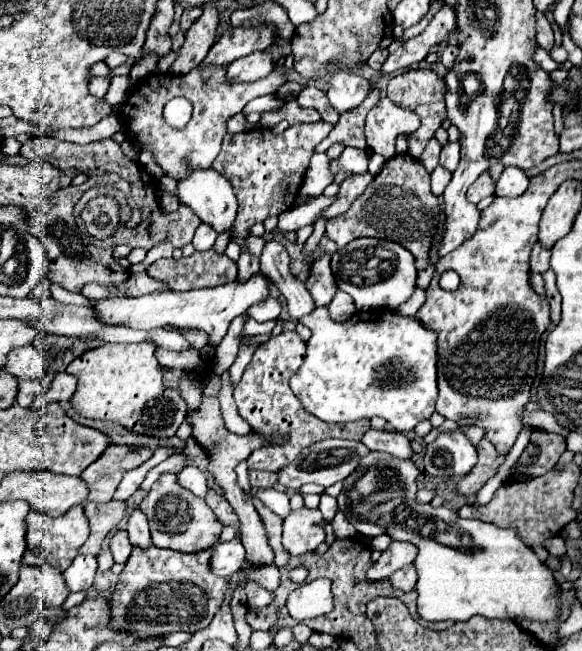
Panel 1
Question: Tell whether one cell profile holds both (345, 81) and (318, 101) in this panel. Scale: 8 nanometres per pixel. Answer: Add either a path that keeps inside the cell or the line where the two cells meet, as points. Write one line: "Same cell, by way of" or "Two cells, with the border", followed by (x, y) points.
Two cells, with the border (327, 93), (327, 97), (330, 101), (330, 104), (340, 113)

